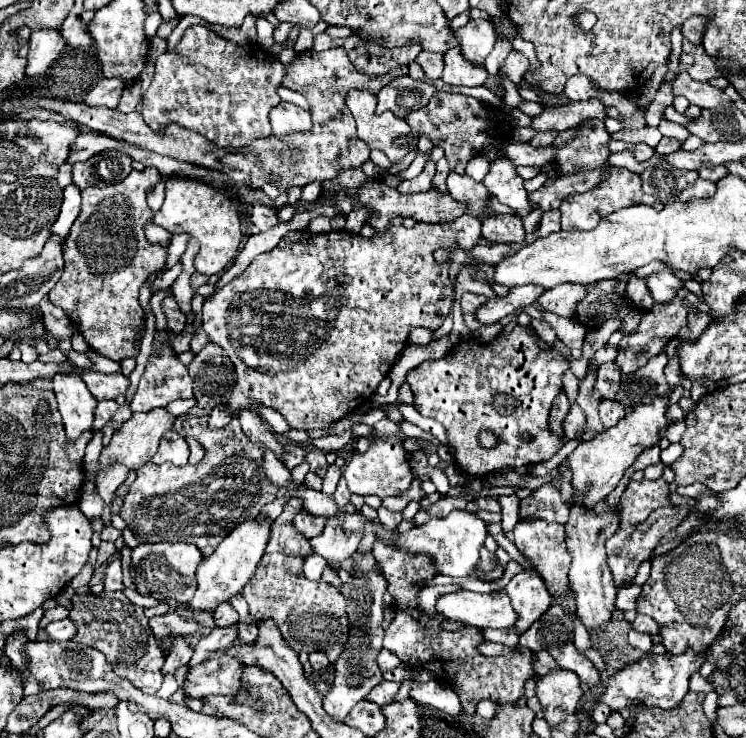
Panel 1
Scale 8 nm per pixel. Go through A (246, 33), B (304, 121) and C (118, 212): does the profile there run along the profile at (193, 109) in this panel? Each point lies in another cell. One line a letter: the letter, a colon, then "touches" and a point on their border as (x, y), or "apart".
A: touches (229, 39)
B: touches (269, 117)
C: apart

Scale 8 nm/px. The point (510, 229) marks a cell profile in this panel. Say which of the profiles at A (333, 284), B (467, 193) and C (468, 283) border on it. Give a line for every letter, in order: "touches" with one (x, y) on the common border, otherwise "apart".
A: touches (481, 228)
B: touches (489, 217)
C: apart

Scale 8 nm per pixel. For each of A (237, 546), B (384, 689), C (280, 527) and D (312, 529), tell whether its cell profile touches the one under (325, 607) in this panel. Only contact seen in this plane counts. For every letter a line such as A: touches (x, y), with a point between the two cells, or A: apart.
A: touches (252, 574)
B: apart
C: touches (284, 554)
D: apart

